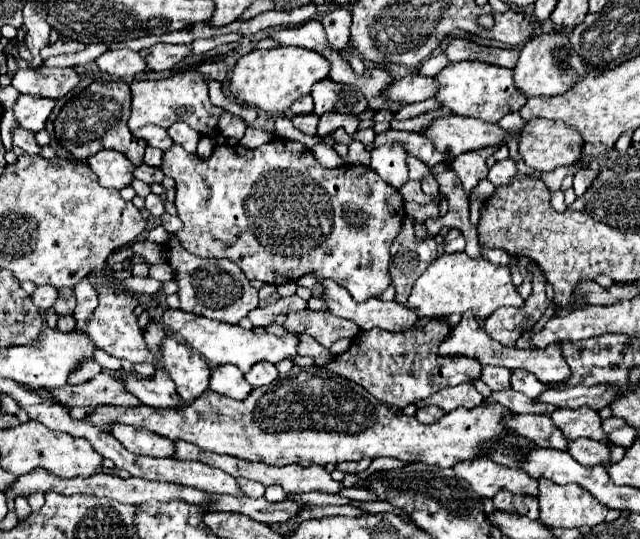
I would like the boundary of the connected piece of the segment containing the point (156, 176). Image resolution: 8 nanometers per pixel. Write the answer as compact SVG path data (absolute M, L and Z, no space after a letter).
M140 164L136 170L134 170L134 178L146 182L146 184L154 184L154 182L162 182L164 174L160 168L154 168L154 166L148 166L148 164Z

